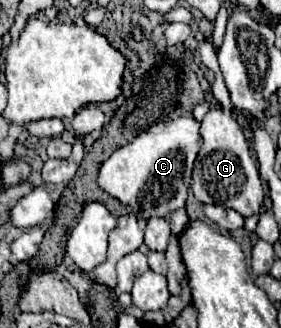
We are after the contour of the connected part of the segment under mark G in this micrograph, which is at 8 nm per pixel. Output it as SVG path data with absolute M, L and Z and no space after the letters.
M211 108L205 114L201 122L201 148L193 166L191 190L199 202L231 208L243 218L249 218L259 212L265 198L263 182L253 162L249 142L231 112Z

